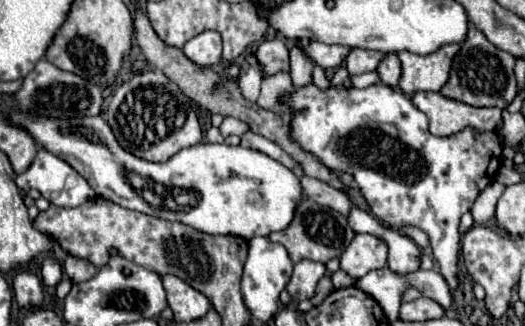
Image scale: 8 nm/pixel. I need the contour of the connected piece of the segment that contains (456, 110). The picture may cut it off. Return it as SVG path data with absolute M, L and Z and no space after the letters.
M416 92L412 102L430 120L430 132L434 136L450 136L466 126L476 130L496 130L502 116L500 108L474 108L458 100L450 100L440 92Z

